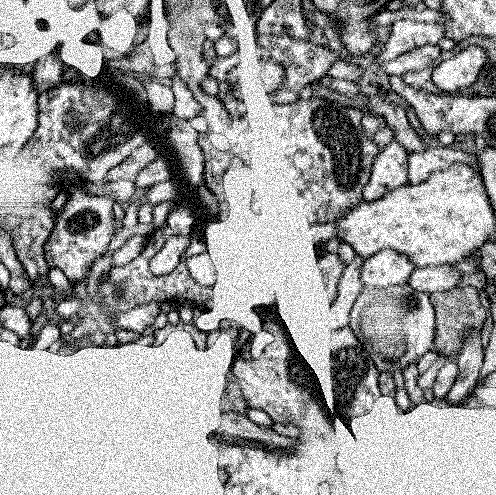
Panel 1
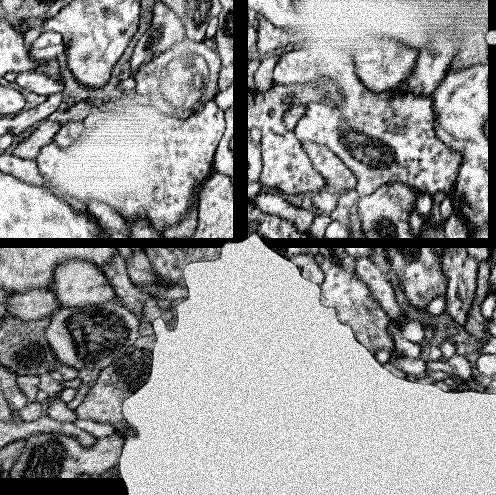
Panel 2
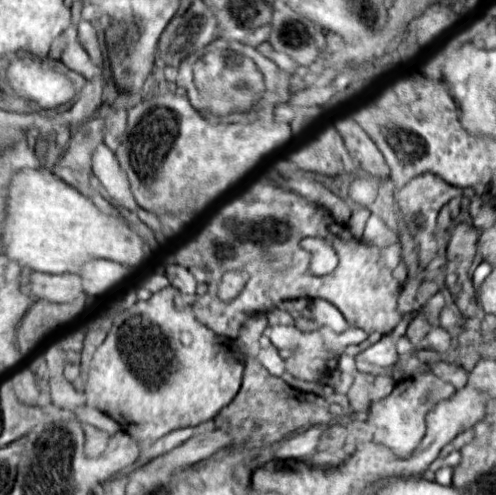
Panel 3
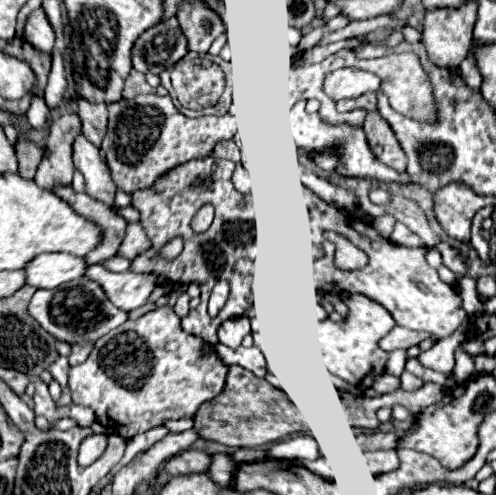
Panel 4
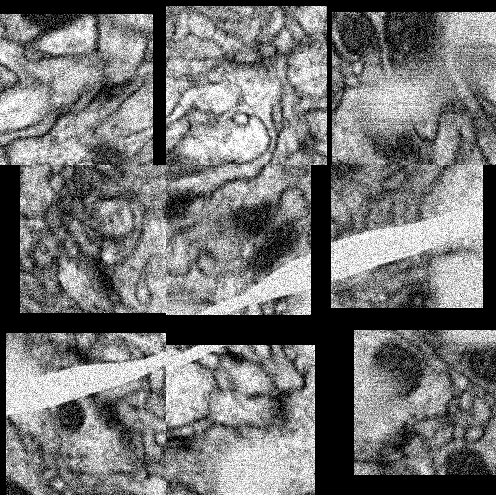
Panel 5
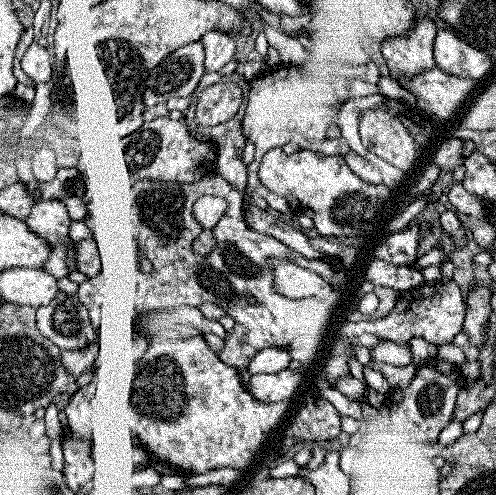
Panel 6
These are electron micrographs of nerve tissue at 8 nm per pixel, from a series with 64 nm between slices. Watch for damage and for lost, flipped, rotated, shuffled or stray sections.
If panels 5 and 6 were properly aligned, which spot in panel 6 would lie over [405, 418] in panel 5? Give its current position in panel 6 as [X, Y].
[153, 446]

